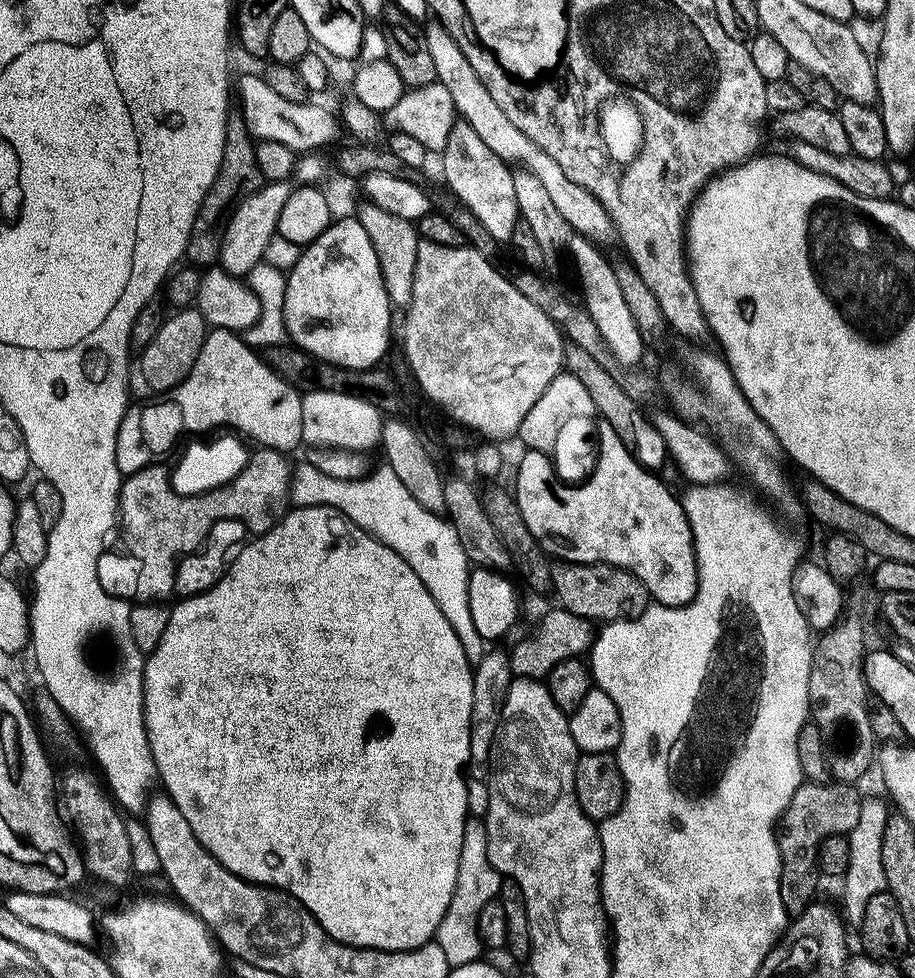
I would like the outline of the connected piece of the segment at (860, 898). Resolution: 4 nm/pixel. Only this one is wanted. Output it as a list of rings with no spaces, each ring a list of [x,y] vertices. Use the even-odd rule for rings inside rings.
[[[865,799],[862,806],[862,818],[858,818],[858,826],[854,826],[848,843],[848,873],[844,876],[844,908],[843,915],[849,929],[858,930],[863,926],[866,910],[870,902],[878,898],[878,894],[887,892],[886,866],[882,864],[882,850],[886,838],[886,828],[890,819],[889,805],[880,800]]]

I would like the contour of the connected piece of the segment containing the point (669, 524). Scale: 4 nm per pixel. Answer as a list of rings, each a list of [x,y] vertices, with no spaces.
[[[605,443],[602,452],[605,457],[616,452],[616,468],[612,464],[597,467],[595,475],[579,486],[569,486],[562,481],[555,464],[547,455],[525,451],[525,456],[520,460],[520,469],[516,472],[514,487],[514,499],[522,510],[522,518],[526,518],[530,534],[534,534],[549,557],[569,564],[601,564],[620,568],[633,575],[657,605],[684,608],[694,602],[700,579],[694,538],[681,497],[672,496],[671,490],[659,480],[660,476],[644,468],[627,444],[612,444]]]

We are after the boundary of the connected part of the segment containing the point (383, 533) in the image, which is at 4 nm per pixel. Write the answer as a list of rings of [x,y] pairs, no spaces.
[[[314,448],[308,453],[311,464],[299,465],[293,473],[293,503],[299,508],[336,508],[364,532],[370,533],[390,550],[394,550],[394,554],[398,554],[398,558],[402,558],[402,562],[406,562],[406,566],[410,566],[410,570],[414,570],[414,574],[422,578],[422,586],[430,590],[434,602],[438,602],[438,610],[442,610],[442,614],[446,614],[446,622],[454,626],[454,634],[458,634],[468,659],[473,665],[480,664],[486,654],[486,642],[475,629],[474,618],[470,615],[470,578],[474,568],[466,550],[462,550],[462,542],[458,542],[458,534],[452,523],[443,515],[436,515],[417,502],[390,467],[382,466],[372,478],[362,478],[369,472],[370,464],[358,452]]]

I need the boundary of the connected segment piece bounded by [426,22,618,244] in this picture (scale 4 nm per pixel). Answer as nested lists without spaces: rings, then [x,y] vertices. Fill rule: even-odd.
[[[432,23],[426,28],[427,50],[434,58],[438,82],[442,86],[446,86],[446,90],[450,90],[461,119],[471,126],[478,137],[500,159],[511,166],[526,169],[539,178],[549,193],[554,208],[559,210],[560,215],[570,224],[577,235],[585,236],[596,244],[612,241],[615,243],[618,238],[617,230],[605,204],[598,202],[596,196],[590,194],[581,184],[572,182],[562,171],[562,166],[558,165],[556,157],[546,154],[537,143],[531,142],[514,126],[514,122],[506,117],[501,106],[491,97],[482,78],[478,78],[478,74],[474,74],[474,66],[470,66],[470,62],[466,62],[466,54],[462,54],[456,39],[448,33],[443,24]]]

